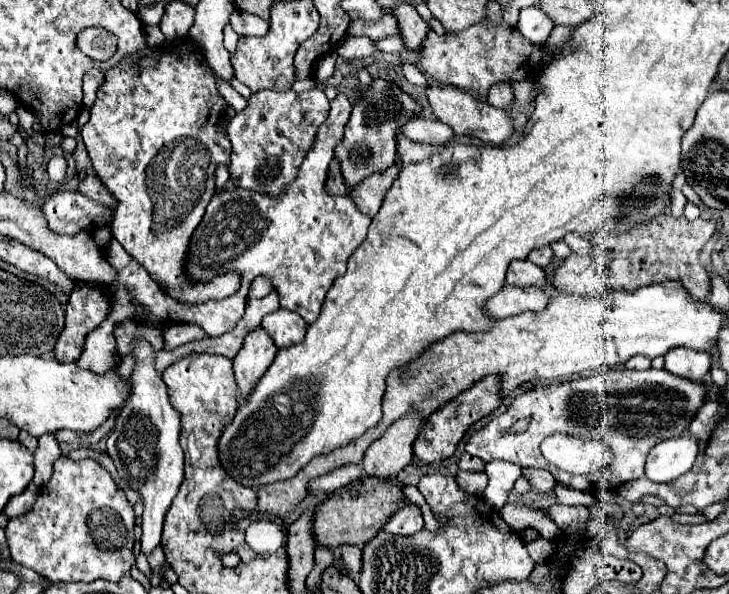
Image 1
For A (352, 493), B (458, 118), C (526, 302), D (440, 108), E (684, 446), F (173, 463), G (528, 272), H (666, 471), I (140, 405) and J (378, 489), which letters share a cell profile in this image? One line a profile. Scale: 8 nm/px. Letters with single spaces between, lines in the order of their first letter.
A J
B D
C
E H
F I
G

